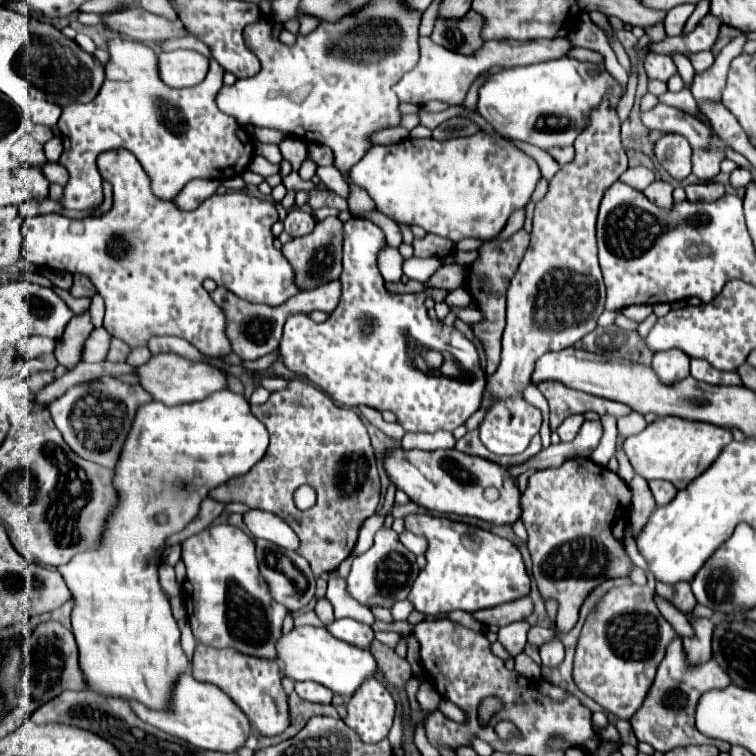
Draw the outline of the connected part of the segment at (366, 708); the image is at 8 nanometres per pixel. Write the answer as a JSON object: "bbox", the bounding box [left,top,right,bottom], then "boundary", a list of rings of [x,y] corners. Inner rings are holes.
{"bbox":[344,679,396,745],"boundary":[[[374,679],[356,691],[356,699],[348,701],[346,711],[344,723],[358,733],[362,743],[374,745],[388,735],[396,715],[396,701],[388,689]]]}

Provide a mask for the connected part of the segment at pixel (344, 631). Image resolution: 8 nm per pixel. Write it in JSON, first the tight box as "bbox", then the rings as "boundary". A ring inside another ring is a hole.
{"bbox":[326,619,374,649],"boundary":[[[336,619],[334,623],[326,625],[326,629],[336,639],[342,639],[360,649],[368,649],[368,643],[374,639],[374,631],[370,625],[364,625],[360,621],[352,621],[352,619]]]}

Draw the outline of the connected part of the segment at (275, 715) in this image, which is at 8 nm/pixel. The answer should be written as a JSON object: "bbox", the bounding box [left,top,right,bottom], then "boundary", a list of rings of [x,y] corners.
{"bbox":[192,645,290,739],"boundary":[[[198,645],[194,651],[194,663],[192,663],[192,673],[194,679],[212,683],[220,687],[248,717],[252,725],[254,739],[258,737],[272,737],[280,735],[284,729],[290,725],[290,715],[288,715],[288,695],[282,687],[282,673],[276,661],[270,659],[252,659],[248,655],[240,655],[238,651],[228,651],[228,649],[212,649]]]}

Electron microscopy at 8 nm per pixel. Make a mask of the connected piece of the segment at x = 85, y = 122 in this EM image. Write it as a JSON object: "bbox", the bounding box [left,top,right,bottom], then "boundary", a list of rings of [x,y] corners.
{"bbox":[58,37,254,211],"boundary":[[[114,37],[108,41],[108,51],[110,61],[106,63],[106,81],[96,99],[86,105],[76,103],[72,107],[64,107],[58,121],[58,129],[64,141],[64,153],[58,163],[64,165],[70,173],[70,179],[58,201],[64,209],[86,211],[96,209],[104,201],[102,179],[96,169],[96,157],[110,149],[132,151],[142,163],[144,171],[150,175],[156,195],[168,201],[192,179],[226,179],[242,175],[242,171],[246,171],[254,155],[254,141],[248,131],[236,123],[234,117],[222,113],[216,105],[216,93],[224,85],[224,69],[214,59],[210,59],[210,71],[202,83],[188,89],[172,89],[164,85],[160,77],[156,77],[156,53],[150,47],[138,41]]]}

